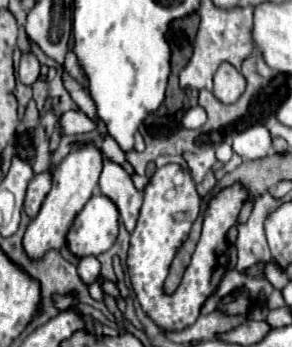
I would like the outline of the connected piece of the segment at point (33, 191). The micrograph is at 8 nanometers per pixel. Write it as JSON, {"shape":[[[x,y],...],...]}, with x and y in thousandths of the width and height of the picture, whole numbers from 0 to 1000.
{"shape":[[[144,496],[144,501],[123,501],[110,513],[110,524],[96,530],[96,553],[89,553],[89,582],[82,582],[82,605],[103,628],[130,622],[130,605],[171,548],[171,530],[178,530],[178,513],[171,513],[171,496]]]}

